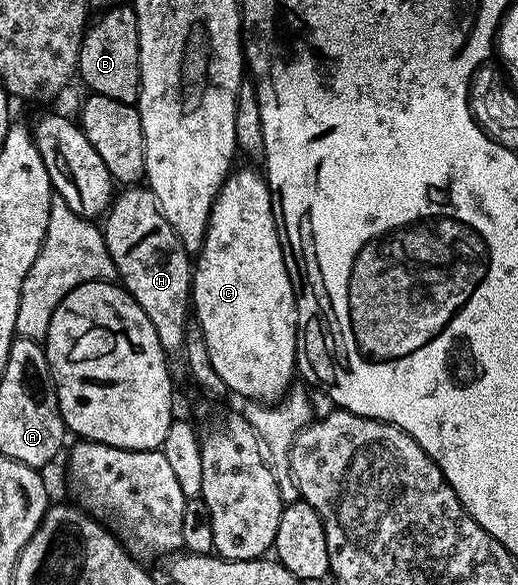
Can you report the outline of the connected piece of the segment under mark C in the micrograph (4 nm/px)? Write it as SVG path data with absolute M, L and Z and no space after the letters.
M253 170L230 173L217 194L207 224L207 236L192 267L191 310L196 325L203 328L215 372L219 372L226 391L234 390L245 400L262 404L272 404L289 393L295 382L293 374L297 370L299 345L297 294L277 235L273 204L269 184L258 171L257 174Z

